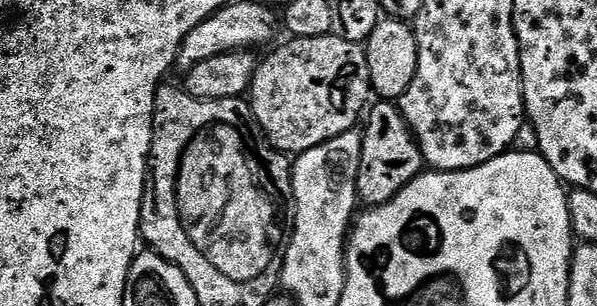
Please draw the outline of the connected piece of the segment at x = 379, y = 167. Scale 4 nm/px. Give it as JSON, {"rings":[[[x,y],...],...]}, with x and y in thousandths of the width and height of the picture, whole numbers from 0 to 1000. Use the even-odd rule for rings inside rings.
{"rings":[[[631,327],[623,337],[608,399],[605,454],[608,510],[598,592],[598,644],[613,676],[648,667],[677,608],[688,601],[688,588],[707,569],[712,516],[705,507],[692,422],[682,405],[663,330]]]}

